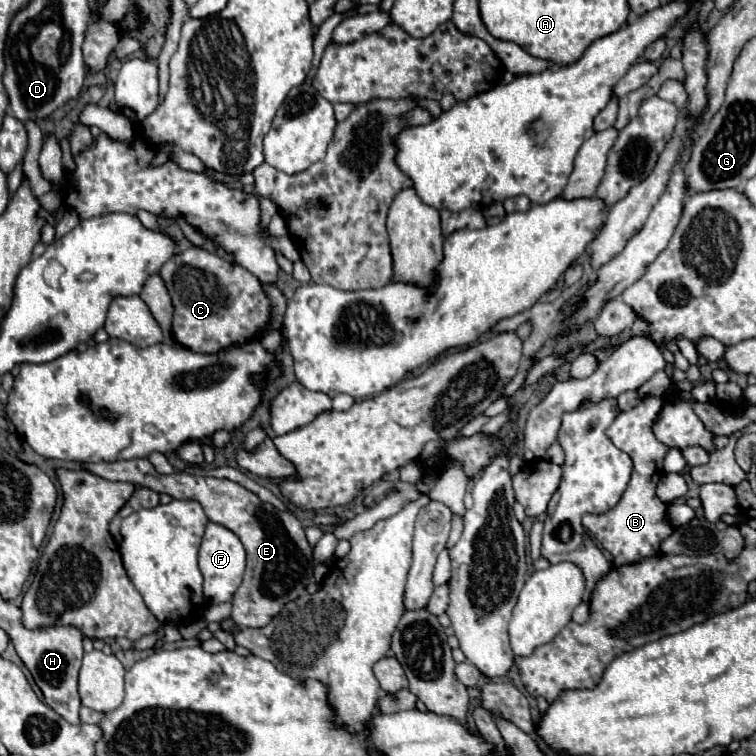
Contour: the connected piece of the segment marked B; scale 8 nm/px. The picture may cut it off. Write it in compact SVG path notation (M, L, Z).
M646 397L630 411L619 413L607 429L606 434L614 445L630 455L634 463L632 479L626 493L620 497L618 505L604 515L584 515L584 527L602 543L602 547L614 557L614 565L638 563L646 557L654 557L660 553L660 543L672 533L670 523L666 521L666 505L656 497L656 485L662 475L662 461L668 453L666 445L662 445L650 425L654 417L658 417L658 409L662 409L660 397Z

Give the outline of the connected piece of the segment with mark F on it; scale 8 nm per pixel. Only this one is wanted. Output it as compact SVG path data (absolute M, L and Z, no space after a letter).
M208 523L198 551L198 565L204 577L204 597L210 603L230 601L244 577L244 547L230 529L216 523Z

